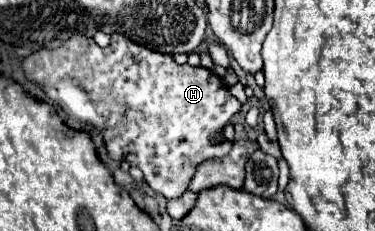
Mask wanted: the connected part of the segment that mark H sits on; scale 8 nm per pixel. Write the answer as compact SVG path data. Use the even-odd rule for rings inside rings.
M121 32L111 34L111 44L107 48L99 48L93 38L85 34L75 34L57 50L39 50L35 54L29 54L21 60L21 66L27 74L27 80L39 82L43 92L53 100L57 100L55 84L59 80L73 80L91 96L97 106L103 104L103 128L99 130L103 134L109 158L117 162L127 160L131 166L141 168L145 182L165 198L179 198L187 190L187 184L199 162L221 158L231 148L231 142L223 136L223 128L231 116L241 110L241 102L229 92L225 82L213 70L189 64L179 66L173 56L135 44ZM213 136L221 136L221 142L213 144Z

